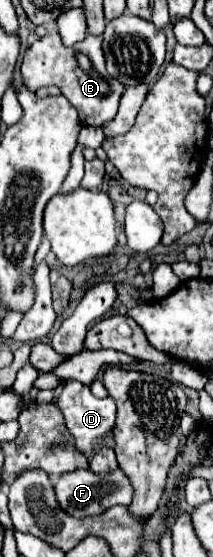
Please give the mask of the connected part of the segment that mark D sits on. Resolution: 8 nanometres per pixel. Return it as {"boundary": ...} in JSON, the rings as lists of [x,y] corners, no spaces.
{"boundary":[[[68,379],[68,381],[62,383],[62,391],[60,391],[60,395],[54,401],[56,401],[58,409],[64,415],[66,429],[72,435],[74,447],[78,447],[78,451],[82,451],[84,455],[90,455],[98,447],[102,447],[102,439],[112,431],[114,421],[116,421],[116,405],[114,405],[114,401],[110,397],[96,399],[92,395],[90,387],[78,383],[74,379]]]}

